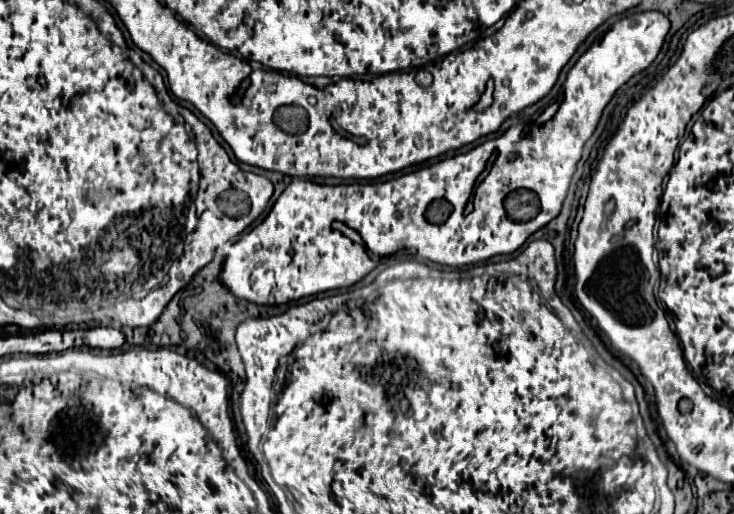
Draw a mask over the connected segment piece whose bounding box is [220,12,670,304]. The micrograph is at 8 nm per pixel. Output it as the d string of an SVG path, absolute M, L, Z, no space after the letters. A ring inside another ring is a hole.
M640 12L640 14L632 14L632 16L618 20L606 32L602 40L594 42L590 50L580 56L580 60L568 72L568 78L564 82L562 104L558 102L550 104L534 121L534 124L544 124L544 126L532 130L528 136L526 132L523 132L524 123L518 123L510 127L503 136L487 140L466 154L446 158L428 168L420 168L416 172L408 172L408 174L402 174L398 178L392 178L388 182L378 182L378 184L322 186L322 184L304 182L304 180L292 182L282 192L282 196L276 200L274 208L264 218L264 222L252 228L246 236L242 236L238 242L234 242L228 248L226 262L220 272L222 284L228 286L228 290L236 298L244 298L254 304L286 304L292 300L300 300L304 296L314 296L314 294L322 294L328 290L354 286L378 264L370 260L366 250L376 252L376 256L390 256L404 248L416 248L420 258L426 258L436 264L454 266L454 268L484 262L496 254L512 254L526 242L530 234L544 228L552 218L560 214L572 174L582 156L582 146L596 130L604 106L612 100L614 92L622 84L626 84L634 74L646 70L656 60L668 30L670 30L670 22L660 12ZM512 152L518 158L514 162L508 162L508 154ZM483 180L484 190L475 194L475 189ZM522 188L536 192L540 200L540 212L532 218L524 216L524 220L528 222L522 222L522 218L512 218L508 210L504 208L504 198L512 190L522 190ZM430 214L436 214L434 222L428 218ZM332 222L344 222L346 226L356 230L364 244L358 246L350 242L346 236L342 236L338 230L332 228Z

